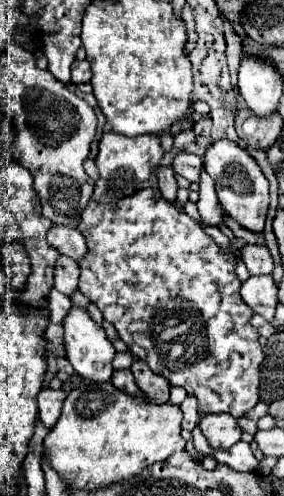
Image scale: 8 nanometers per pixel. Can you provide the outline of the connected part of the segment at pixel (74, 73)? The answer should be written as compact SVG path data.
M75 60L73 66L71 66L71 82L73 84L81 84L81 82L89 82L91 80L91 68L89 68L89 62L83 60Z

